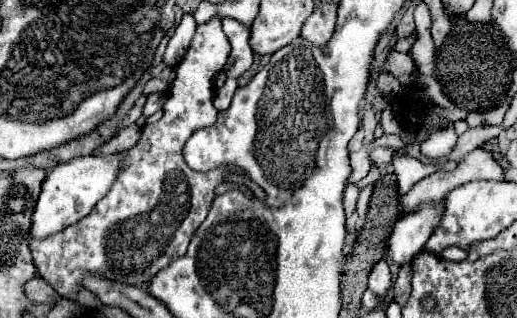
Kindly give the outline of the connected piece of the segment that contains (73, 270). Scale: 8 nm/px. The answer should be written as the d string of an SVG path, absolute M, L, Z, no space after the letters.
M213 16L209 22L199 24L195 30L195 36L191 40L191 46L187 54L181 58L181 62L175 66L175 80L167 92L167 100L163 104L163 118L155 124L145 124L141 130L141 138L135 146L129 150L119 152L123 170L119 170L119 176L115 184L109 188L109 194L93 210L81 218L79 222L67 226L65 230L41 240L31 242L31 254L33 262L41 274L43 280L47 280L55 292L59 292L63 298L73 300L77 290L81 288L81 280L85 272L101 272L111 280L123 280L133 286L145 286L161 268L165 268L175 252L181 254L187 250L189 240L193 232L201 226L201 222L207 218L207 212L211 208L211 202L215 198L215 186L225 180L232 172L222 168L209 170L208 172L195 172L191 170L183 160L183 148L189 136L199 130L213 126L217 120L217 108L213 106L213 76L223 70L227 58L229 58L229 40L225 38L225 32L221 30L221 18Z

